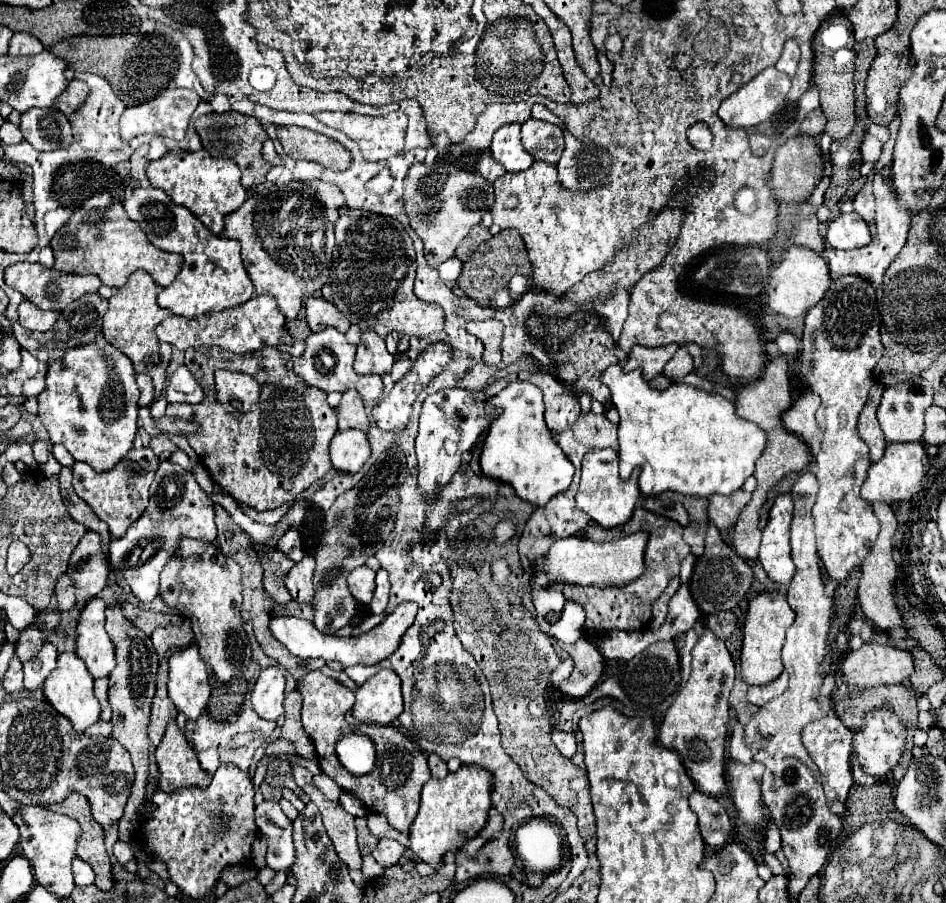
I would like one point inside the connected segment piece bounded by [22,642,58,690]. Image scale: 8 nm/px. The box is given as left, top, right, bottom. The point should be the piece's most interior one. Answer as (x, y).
(35, 671)

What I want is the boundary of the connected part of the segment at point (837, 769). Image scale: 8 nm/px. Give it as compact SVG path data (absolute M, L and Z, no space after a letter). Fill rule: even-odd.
M828 714L828 716L820 718L820 720L809 723L802 732L803 744L812 760L816 762L818 770L820 770L820 782L824 786L826 802L828 802L830 810L834 814L838 814L838 816L844 814L844 802L846 802L850 786L854 784L852 772L850 772L852 738L854 738L854 734L834 714Z

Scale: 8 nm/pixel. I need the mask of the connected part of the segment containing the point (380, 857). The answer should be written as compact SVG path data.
M382 838L378 842L378 846L374 848L372 856L376 858L378 864L382 866L392 866L392 864L398 864L400 862L400 856L404 852L404 846L398 844L396 840L390 840L390 838Z

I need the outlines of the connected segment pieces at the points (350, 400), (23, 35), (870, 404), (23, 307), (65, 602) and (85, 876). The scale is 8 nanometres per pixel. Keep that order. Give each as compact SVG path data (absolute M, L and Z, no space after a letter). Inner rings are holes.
M346 390L342 394L342 402L336 408L338 414L338 430L348 430L348 428L358 428L362 432L368 430L368 420L366 420L366 412L362 406L362 398L356 390Z
M16 32L10 40L10 50L8 54L10 56L32 56L32 54L38 54L42 52L44 46L40 40L36 40L32 34L28 32Z
M874 384L870 388L870 396L868 396L866 406L864 406L864 410L860 414L860 420L858 420L860 438L870 448L870 462L880 460L882 454L884 454L884 448L886 448L886 438L884 438L882 428L880 428L878 418L876 418L876 410L878 410L878 404L880 404L880 398L882 398L884 388L886 386L882 386L882 384Z
M22 300L22 304L18 306L18 322L28 328L28 330L36 330L36 332L46 332L54 326L58 312L44 312L40 308L36 308L32 302Z
M62 574L56 580L54 596L58 600L58 610L60 612L66 612L76 604L76 586L74 586L74 580L70 578L70 574Z
M74 858L72 862L72 874L76 886L92 886L94 884L94 870L88 862L82 862L80 858Z

